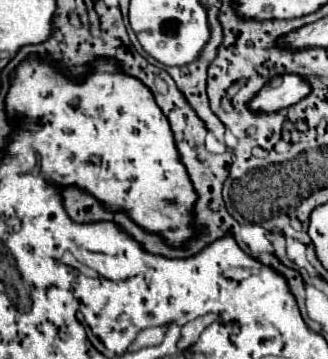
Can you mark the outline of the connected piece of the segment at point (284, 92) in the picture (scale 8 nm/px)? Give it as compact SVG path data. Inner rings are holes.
M297 75L273 77L265 87L247 103L251 113L277 113L295 105L309 93L309 83Z

